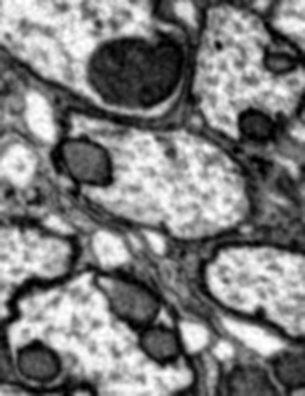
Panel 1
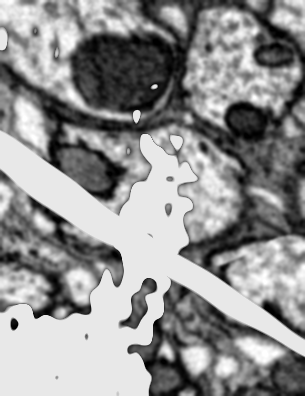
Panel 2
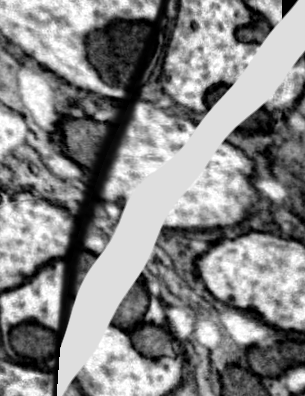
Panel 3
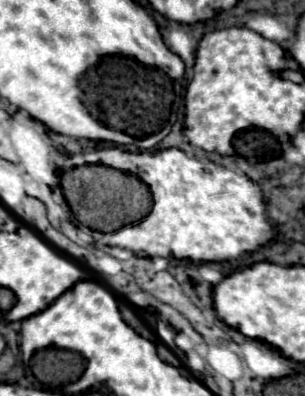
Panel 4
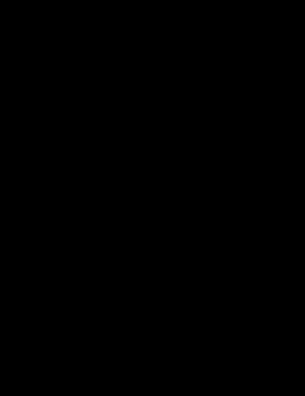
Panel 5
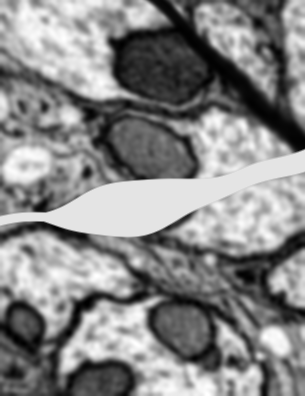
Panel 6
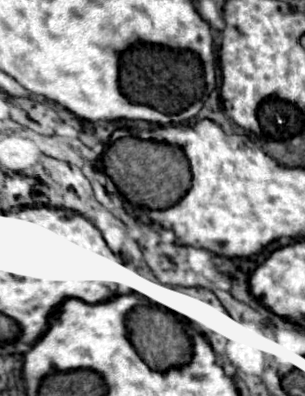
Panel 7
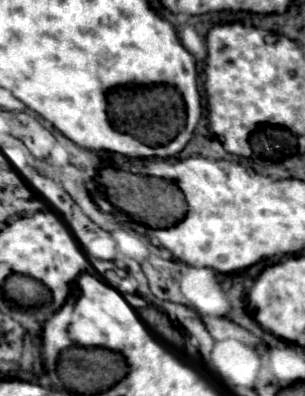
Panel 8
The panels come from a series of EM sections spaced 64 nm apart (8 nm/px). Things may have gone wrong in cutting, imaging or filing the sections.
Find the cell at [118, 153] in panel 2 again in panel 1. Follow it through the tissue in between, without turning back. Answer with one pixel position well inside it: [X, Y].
[173, 181]

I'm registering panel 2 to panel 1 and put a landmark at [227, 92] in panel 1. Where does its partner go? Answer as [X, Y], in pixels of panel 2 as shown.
[214, 87]

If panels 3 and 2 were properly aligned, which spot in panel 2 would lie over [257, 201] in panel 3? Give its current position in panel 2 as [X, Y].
[258, 208]

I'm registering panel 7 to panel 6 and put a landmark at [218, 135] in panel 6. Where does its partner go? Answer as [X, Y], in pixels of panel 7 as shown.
[207, 145]

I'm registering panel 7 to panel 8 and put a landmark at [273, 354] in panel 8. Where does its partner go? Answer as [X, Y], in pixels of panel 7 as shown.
[285, 331]

